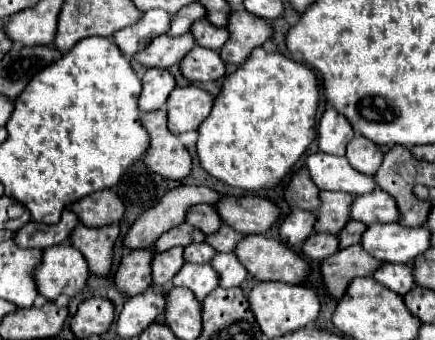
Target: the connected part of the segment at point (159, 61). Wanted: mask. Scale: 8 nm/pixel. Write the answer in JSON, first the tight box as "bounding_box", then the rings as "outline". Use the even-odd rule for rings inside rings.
{"bounding_box":[133,33,195,69],"outline":[[[185,33],[181,37],[159,35],[145,49],[135,53],[133,59],[147,69],[151,69],[151,67],[167,69],[171,65],[177,65],[185,57],[185,53],[193,49],[193,45],[195,45],[195,41],[191,37],[191,33]]]}

